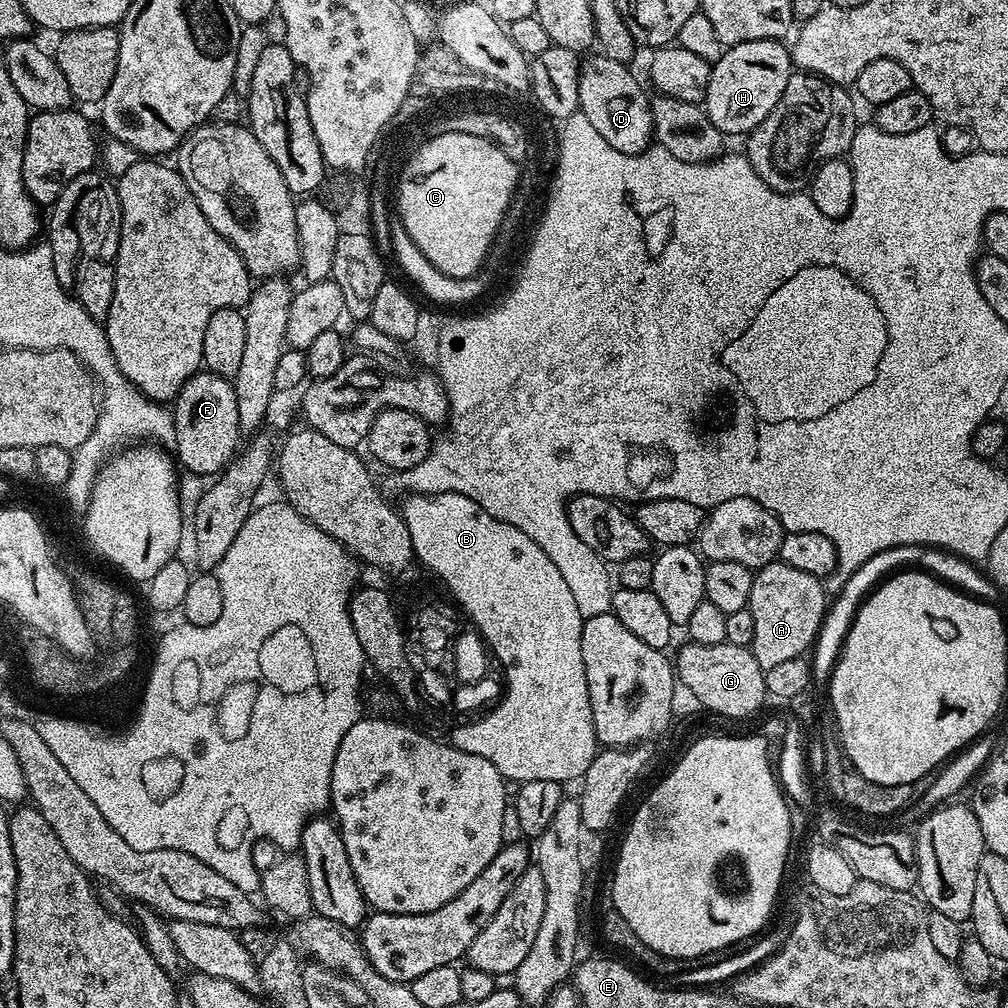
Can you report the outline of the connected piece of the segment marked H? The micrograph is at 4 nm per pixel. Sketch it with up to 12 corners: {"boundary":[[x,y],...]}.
{"boundary":[[787,43],[731,45],[702,107],[723,134],[747,134],[794,71]]}

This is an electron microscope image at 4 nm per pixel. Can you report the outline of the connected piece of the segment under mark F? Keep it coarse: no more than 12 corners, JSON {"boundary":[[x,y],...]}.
{"boundary":[[195,372],[171,405],[175,455],[215,477],[242,444],[233,381]]}

